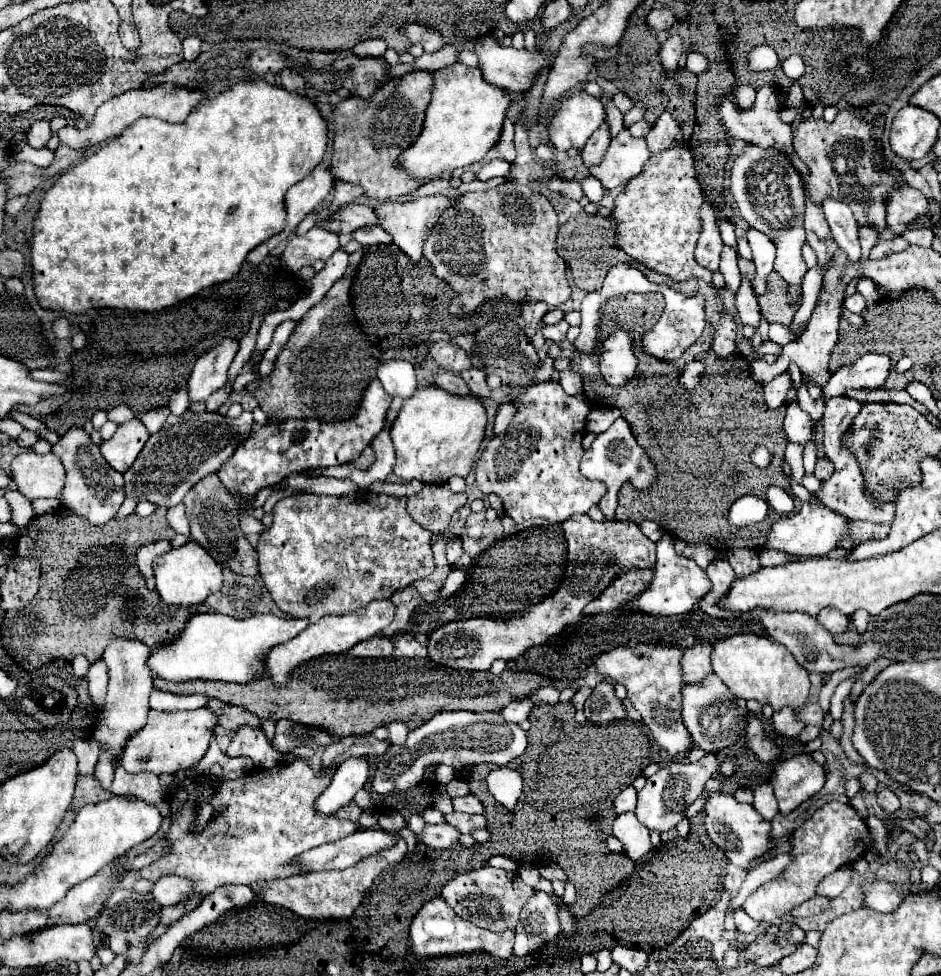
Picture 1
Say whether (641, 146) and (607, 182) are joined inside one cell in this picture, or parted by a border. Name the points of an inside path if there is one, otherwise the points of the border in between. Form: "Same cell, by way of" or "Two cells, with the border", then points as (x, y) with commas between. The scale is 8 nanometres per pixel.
Same cell, by way of (606, 178)

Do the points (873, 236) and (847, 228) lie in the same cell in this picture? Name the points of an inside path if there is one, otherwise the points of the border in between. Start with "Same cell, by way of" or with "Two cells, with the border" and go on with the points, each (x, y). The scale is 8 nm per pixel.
Two cells, with the border (858, 224), (858, 238), (862, 249), (861, 260)

